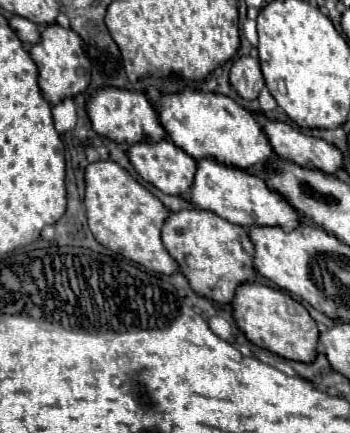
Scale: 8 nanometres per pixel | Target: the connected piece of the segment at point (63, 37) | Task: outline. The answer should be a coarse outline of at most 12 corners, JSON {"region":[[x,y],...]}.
{"region":[[49,25],[29,49],[41,95],[57,105],[89,87],[73,29]]}

